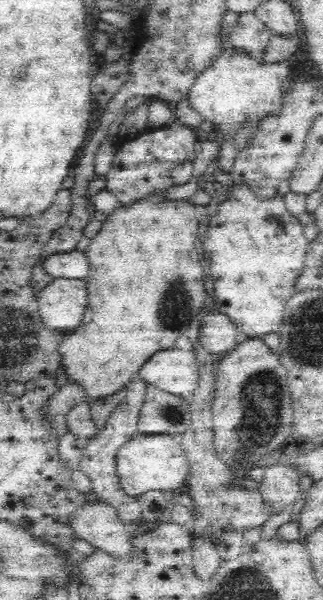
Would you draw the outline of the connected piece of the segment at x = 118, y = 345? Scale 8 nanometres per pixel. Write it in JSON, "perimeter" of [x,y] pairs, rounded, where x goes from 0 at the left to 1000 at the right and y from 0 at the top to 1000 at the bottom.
{"perimeter":[[[498,323],[418,337],[418,340],[393,343],[393,347],[384,343],[365,345],[350,357],[331,360],[316,370],[310,385],[282,400],[260,420],[282,442],[276,460],[260,463],[272,477],[272,505],[260,528],[223,552],[201,555],[195,567],[183,572],[173,583],[186,597],[186,608],[195,610],[195,620],[207,623],[207,638],[251,645],[257,655],[263,655],[263,662],[282,670],[319,668],[334,662],[350,662],[375,648],[387,648],[412,630],[424,628],[437,610],[474,590],[498,583],[539,580],[548,562],[579,553],[579,547],[598,537],[598,527],[610,527],[622,520],[635,493],[628,465],[641,458],[641,453],[622,435],[619,402],[610,390],[616,390],[616,363],[604,360],[604,343],[585,333],[523,333],[505,330]]]}

